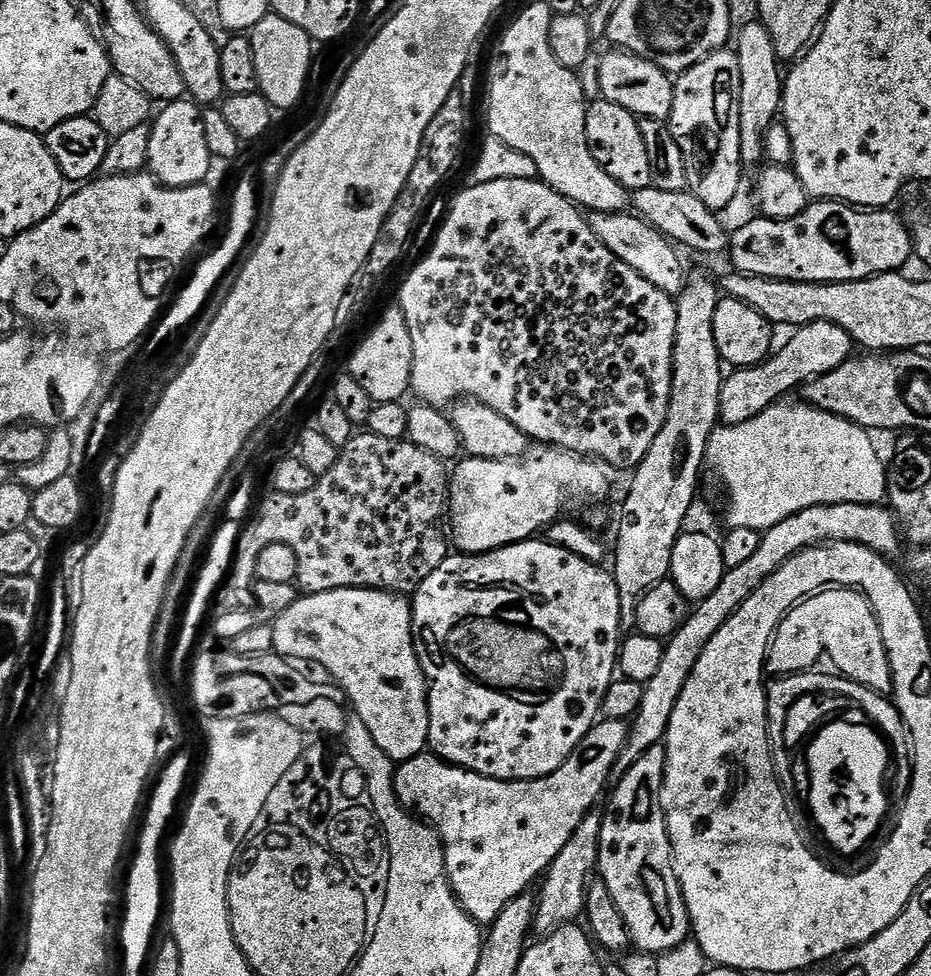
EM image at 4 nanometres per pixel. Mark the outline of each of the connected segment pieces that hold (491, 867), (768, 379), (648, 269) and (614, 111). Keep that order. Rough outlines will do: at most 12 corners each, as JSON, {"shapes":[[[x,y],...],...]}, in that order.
{"shapes":[[[629,725],[554,774],[486,778],[431,754],[396,797],[440,835],[452,893],[491,926],[609,787]],[[801,324],[761,364],[725,375],[721,425],[853,359],[842,326]],[[594,212],[588,225],[630,270],[677,297],[677,245],[648,221]],[[603,98],[586,114],[590,154],[629,193],[652,187],[640,120]]]}

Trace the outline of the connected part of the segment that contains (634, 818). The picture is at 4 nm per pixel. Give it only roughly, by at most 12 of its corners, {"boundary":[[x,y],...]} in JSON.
{"boundary":[[654,745],[611,789],[598,876],[631,947],[690,936]]}

